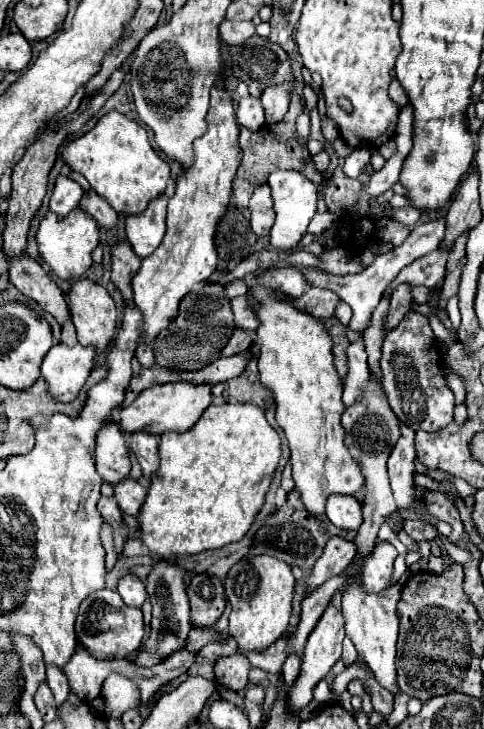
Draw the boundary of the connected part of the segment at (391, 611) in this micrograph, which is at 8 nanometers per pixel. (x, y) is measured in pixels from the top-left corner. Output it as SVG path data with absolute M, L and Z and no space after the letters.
M350 582L342 596L342 616L344 616L344 632L354 642L358 656L364 660L364 664L372 670L374 678L380 686L384 686L392 696L400 694L400 688L396 684L396 668L394 668L394 656L396 656L396 638L398 638L398 614L396 604L400 600L402 586L396 584L394 588L388 588L380 594L366 594L360 588L360 582Z

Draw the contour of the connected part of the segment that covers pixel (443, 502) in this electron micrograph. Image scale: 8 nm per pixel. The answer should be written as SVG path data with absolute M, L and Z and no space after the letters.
M426 492L424 494L424 504L428 508L428 512L438 518L438 520L444 520L452 526L452 534L446 538L452 546L456 546L460 540L466 538L466 532L464 532L464 524L458 516L458 510L456 506L452 504L450 496L442 494L442 492Z

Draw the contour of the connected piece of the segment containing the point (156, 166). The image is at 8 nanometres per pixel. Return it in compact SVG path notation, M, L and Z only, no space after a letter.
M120 112L104 114L90 132L68 142L62 156L118 214L126 216L144 212L156 196L164 194L170 178L170 166L152 148L148 132Z

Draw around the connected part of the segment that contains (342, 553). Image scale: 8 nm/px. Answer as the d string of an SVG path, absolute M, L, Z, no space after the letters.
M336 536L330 538L330 542L324 548L324 554L316 560L310 576L304 582L306 596L310 592L314 592L320 584L324 584L328 578L342 574L344 568L348 568L348 564L352 562L354 554L356 554L354 542L348 542L348 540L336 538Z

